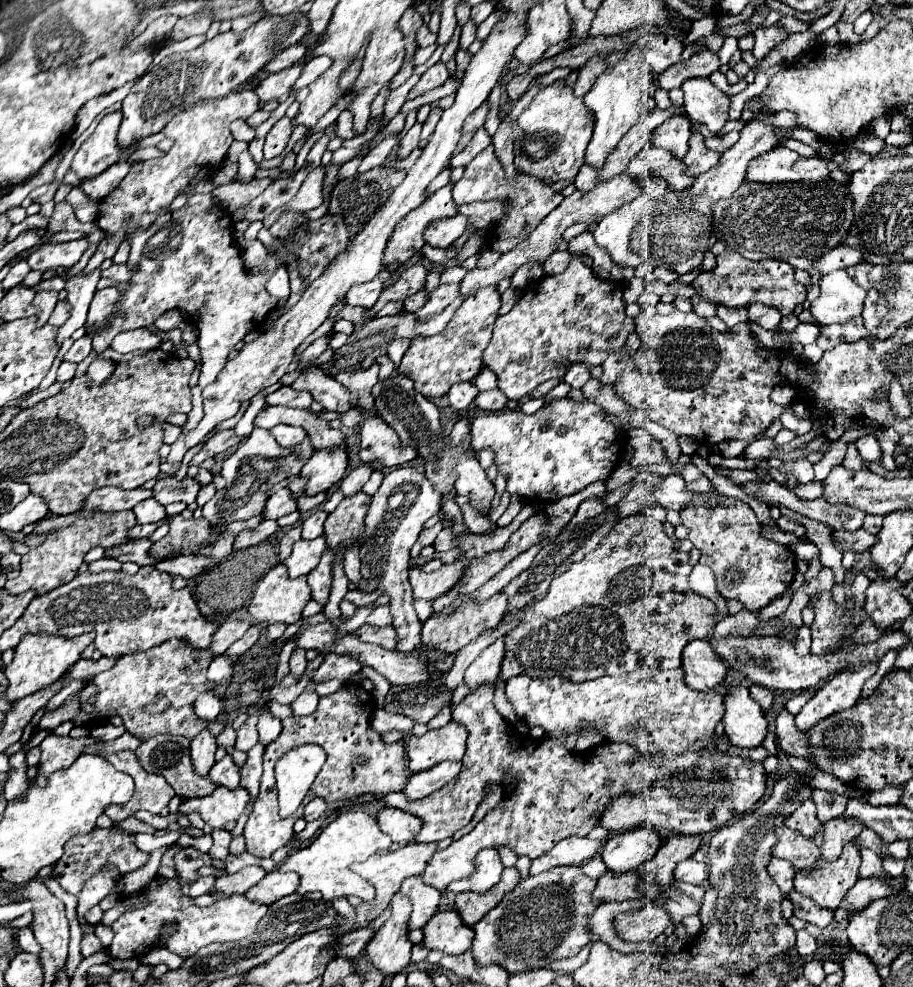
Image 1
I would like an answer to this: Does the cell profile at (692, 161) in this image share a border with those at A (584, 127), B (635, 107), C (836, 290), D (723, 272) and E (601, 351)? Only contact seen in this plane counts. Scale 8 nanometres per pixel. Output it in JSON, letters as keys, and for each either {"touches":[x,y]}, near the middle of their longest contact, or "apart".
{"A":"apart","B":"apart","C":"apart","D":"apart","E":"apart"}

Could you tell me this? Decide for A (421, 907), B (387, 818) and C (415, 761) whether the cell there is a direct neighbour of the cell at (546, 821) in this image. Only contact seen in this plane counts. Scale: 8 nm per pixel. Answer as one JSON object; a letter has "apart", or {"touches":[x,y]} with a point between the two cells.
{"A":{"touches":[429,884]},"B":{"touches":[413,814]},"C":{"touches":[466,738]}}

